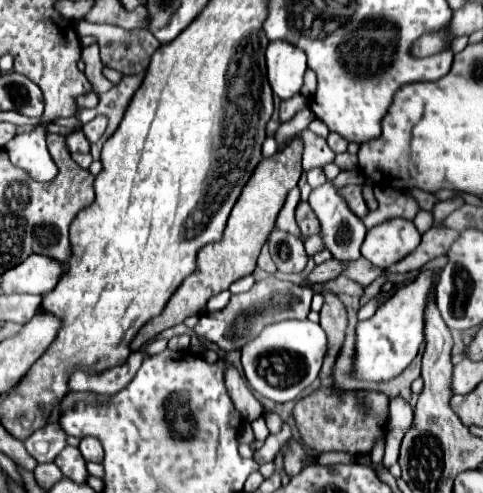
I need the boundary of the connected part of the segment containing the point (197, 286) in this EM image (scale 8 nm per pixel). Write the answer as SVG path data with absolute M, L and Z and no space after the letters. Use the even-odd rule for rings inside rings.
M294 140L282 152L276 152L274 156L264 158L260 162L260 166L254 170L254 176L248 180L248 186L242 190L242 196L238 198L238 202L234 204L234 208L230 212L228 226L224 230L222 240L218 240L216 244L206 244L198 252L196 270L178 286L178 290L172 294L172 298L168 300L164 310L156 318L146 322L146 326L140 328L140 332L136 334L136 338L130 344L132 352L138 352L140 348L144 348L144 344L154 340L162 330L184 322L184 318L202 314L206 310L206 302L212 296L220 294L222 290L228 290L232 282L254 272L260 248L264 246L268 234L274 230L272 220L274 220L274 216L278 216L288 190L292 190L300 180L300 174L302 174L300 160L302 160L302 142Z

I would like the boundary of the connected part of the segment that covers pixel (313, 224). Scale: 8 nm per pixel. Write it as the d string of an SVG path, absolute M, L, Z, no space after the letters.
M300 202L298 204L298 208L296 208L296 222L298 222L300 232L304 236L310 236L310 234L318 234L320 232L318 216L314 214L314 210L310 208L308 202Z

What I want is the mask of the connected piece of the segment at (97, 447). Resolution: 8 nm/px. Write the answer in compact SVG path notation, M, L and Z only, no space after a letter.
M84 436L80 438L80 452L86 460L90 462L102 462L104 458L104 450L102 450L102 444L94 438L94 436Z

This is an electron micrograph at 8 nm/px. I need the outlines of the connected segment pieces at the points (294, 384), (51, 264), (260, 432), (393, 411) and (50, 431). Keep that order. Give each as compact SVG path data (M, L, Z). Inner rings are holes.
M308 318L282 320L282 322L272 322L270 326L264 326L262 334L258 334L258 338L250 340L248 346L242 348L242 368L252 390L256 390L258 394L274 402L290 402L290 400L296 400L318 378L324 354L326 354L326 334L320 330L320 324L310 322Z
M32 254L22 264L6 270L2 274L2 292L4 294L48 294L62 276L62 264Z
M264 418L254 420L254 422L252 422L252 430L254 430L254 434L256 434L256 442L252 444L252 448L256 450L256 448L260 448L260 446L264 444L264 440L266 440L266 436L268 436L270 432L268 432L268 428L266 428L266 424L264 424Z
M402 398L390 400L390 420L388 420L388 438L386 438L386 454L382 464L390 468L398 460L398 450L404 434L412 426L412 406Z
M58 422L48 424L48 426L36 430L30 438L26 438L24 446L38 462L54 462L54 458L66 446L66 434L58 426Z

